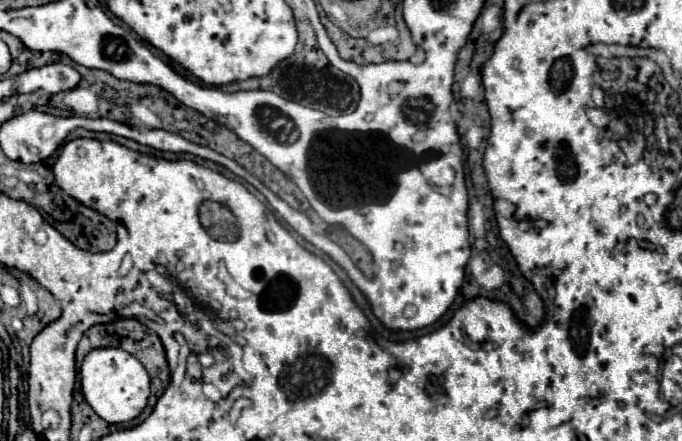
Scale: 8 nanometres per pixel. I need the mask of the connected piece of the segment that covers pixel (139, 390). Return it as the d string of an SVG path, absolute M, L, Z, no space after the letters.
M100 348L92 350L88 358L84 358L82 368L82 392L86 402L94 408L94 412L110 424L130 422L142 414L146 408L146 400L150 396L150 376L146 368L128 352L120 348Z

